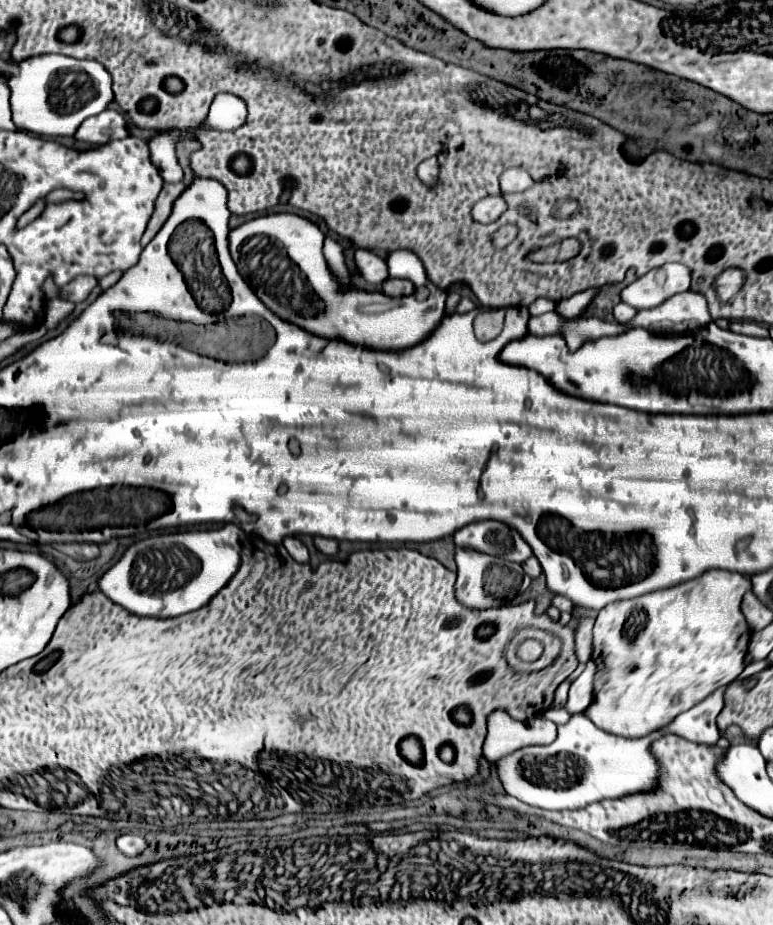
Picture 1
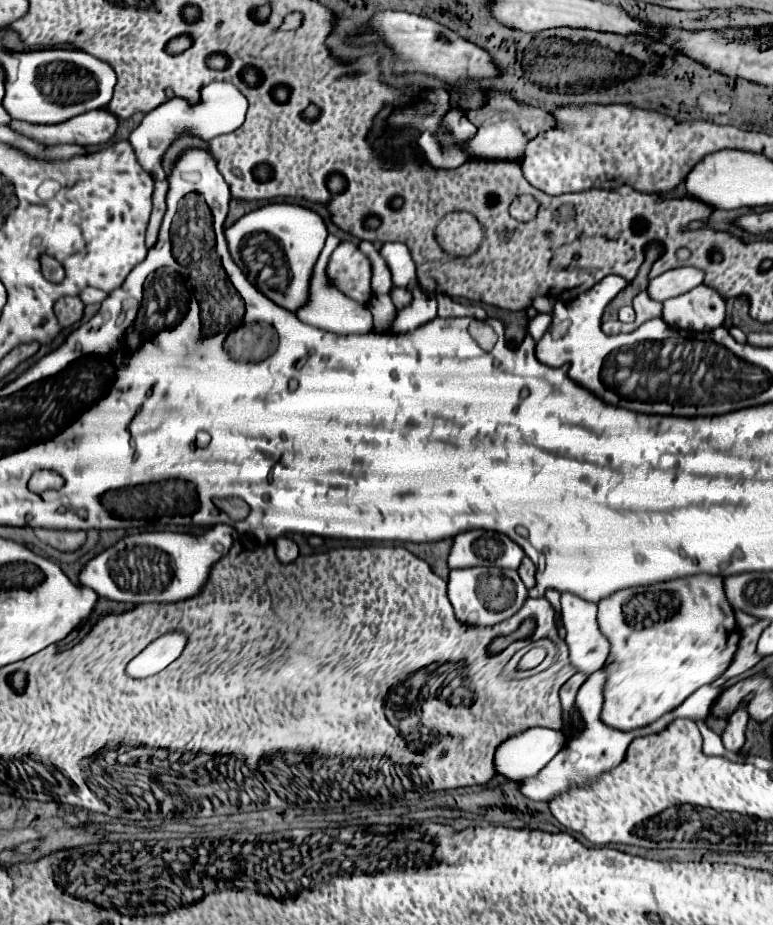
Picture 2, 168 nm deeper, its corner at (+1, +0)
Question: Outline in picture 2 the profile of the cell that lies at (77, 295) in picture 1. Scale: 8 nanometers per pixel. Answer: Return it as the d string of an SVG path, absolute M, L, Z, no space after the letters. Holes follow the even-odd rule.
M88 287L88 289L84 289L84 291L80 293L80 299L82 299L86 305L88 305L88 303L102 303L106 297L108 297L108 295L106 295L104 291L92 289L92 287Z

